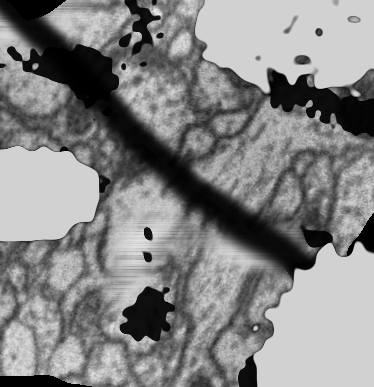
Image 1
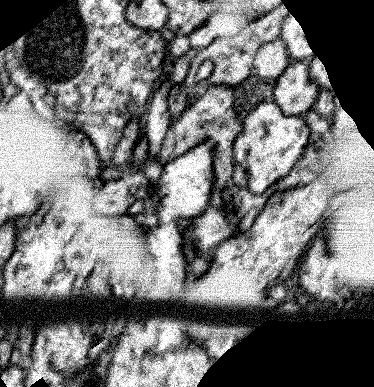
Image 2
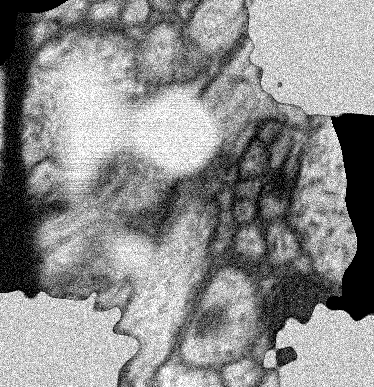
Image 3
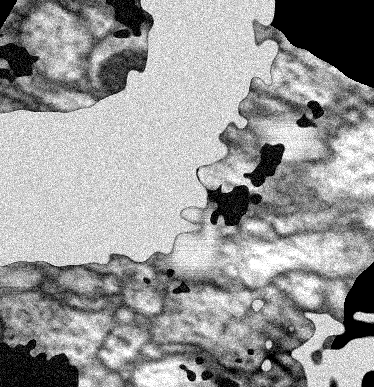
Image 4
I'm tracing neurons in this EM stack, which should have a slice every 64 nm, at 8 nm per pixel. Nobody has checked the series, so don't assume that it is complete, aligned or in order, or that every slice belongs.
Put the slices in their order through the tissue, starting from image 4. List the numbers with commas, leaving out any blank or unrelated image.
4, 2, 3, 1

